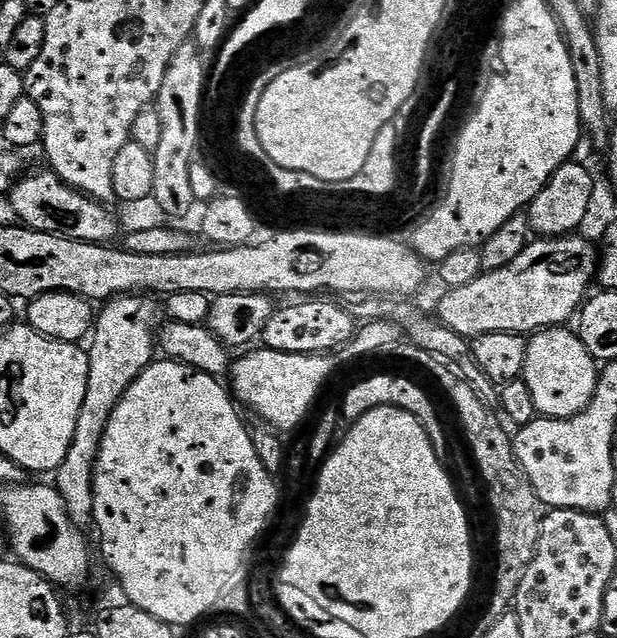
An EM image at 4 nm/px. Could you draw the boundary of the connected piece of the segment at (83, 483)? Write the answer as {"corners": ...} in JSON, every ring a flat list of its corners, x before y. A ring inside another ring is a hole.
{"corners":[[127,294,113,297,101,305,88,340,88,390,80,418,76,418,76,434,64,462,53,473,52,484,64,500,68,514,79,526,91,523,94,515,94,463,102,445,102,435,112,418,112,410,124,398,128,386,148,365,156,360,156,325,160,304,150,294],[155,323,155,324,154,324],[155,352,155,356,154,356]]}

